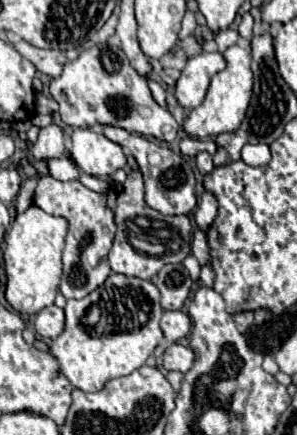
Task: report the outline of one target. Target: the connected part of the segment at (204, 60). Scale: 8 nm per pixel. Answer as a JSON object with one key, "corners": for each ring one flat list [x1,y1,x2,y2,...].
{"corners":[[201,52,191,60,187,60,175,84,177,102,187,110,197,108,207,94,211,76,221,72,223,68,225,68,225,58,221,52]]}

